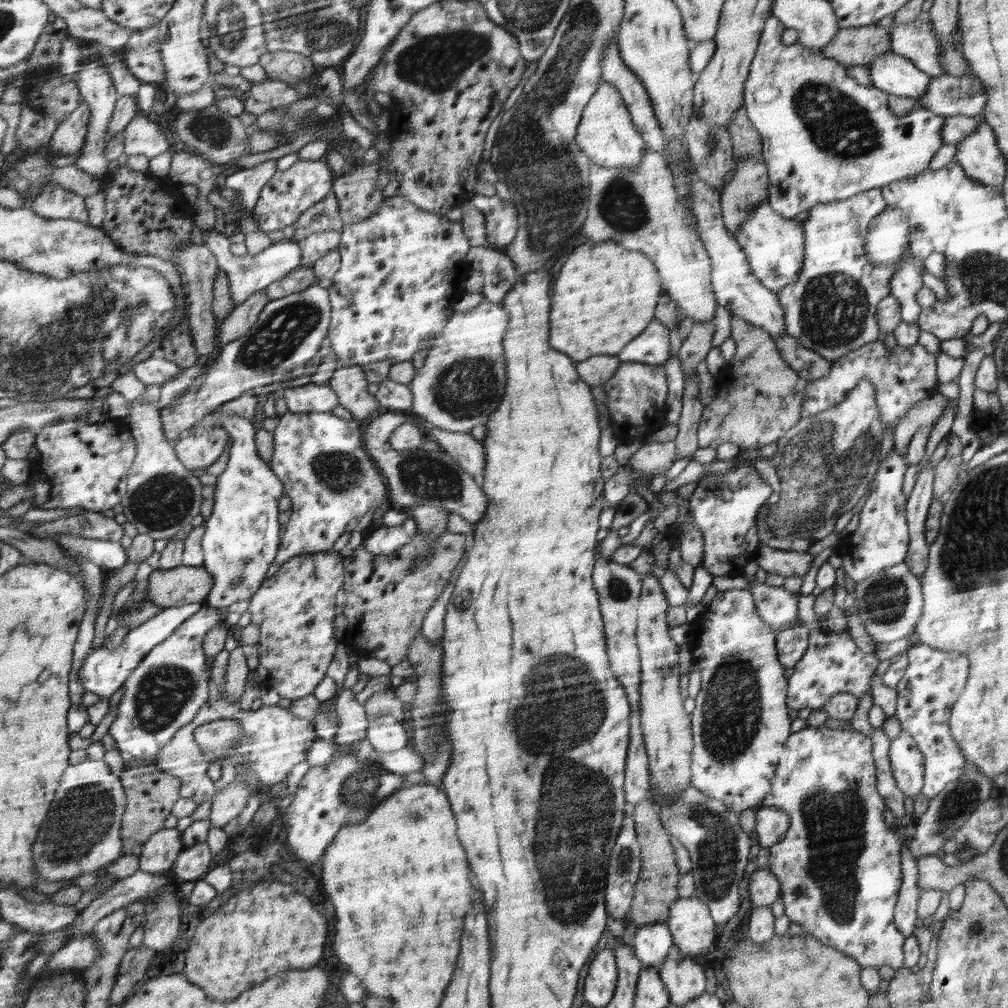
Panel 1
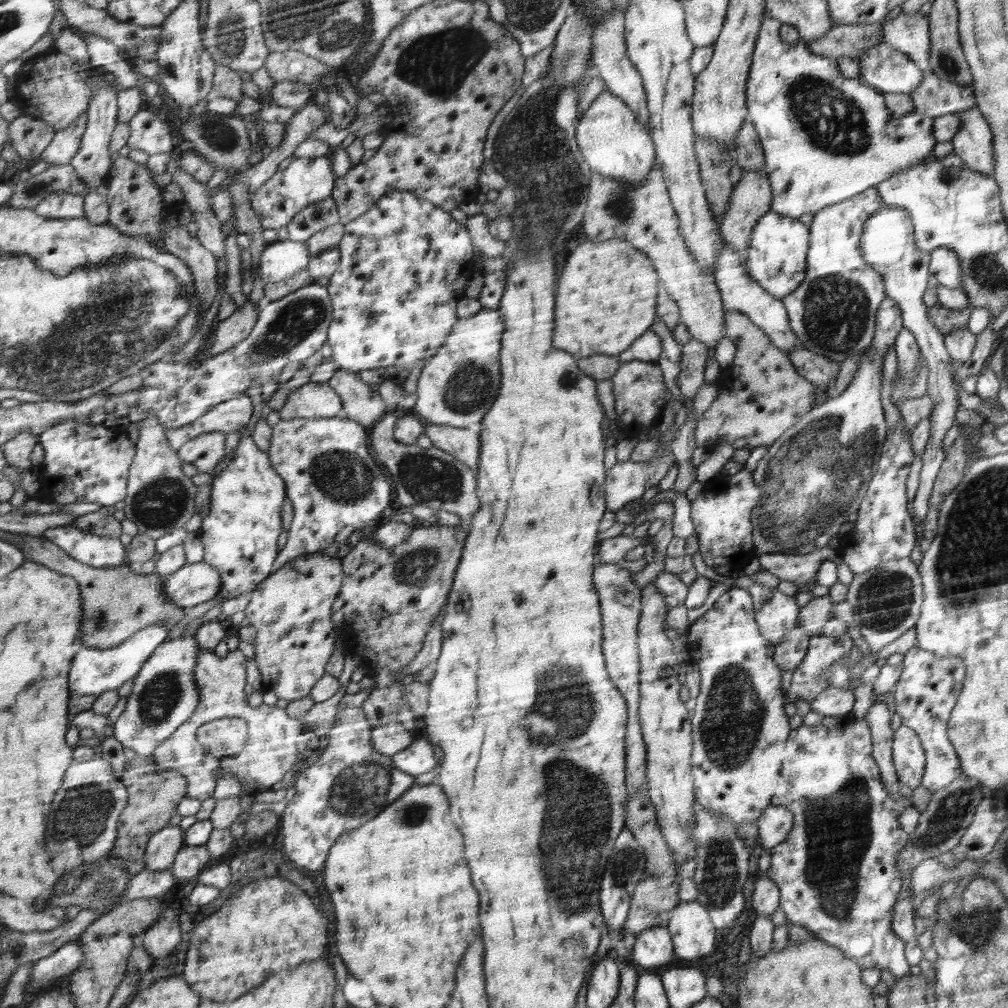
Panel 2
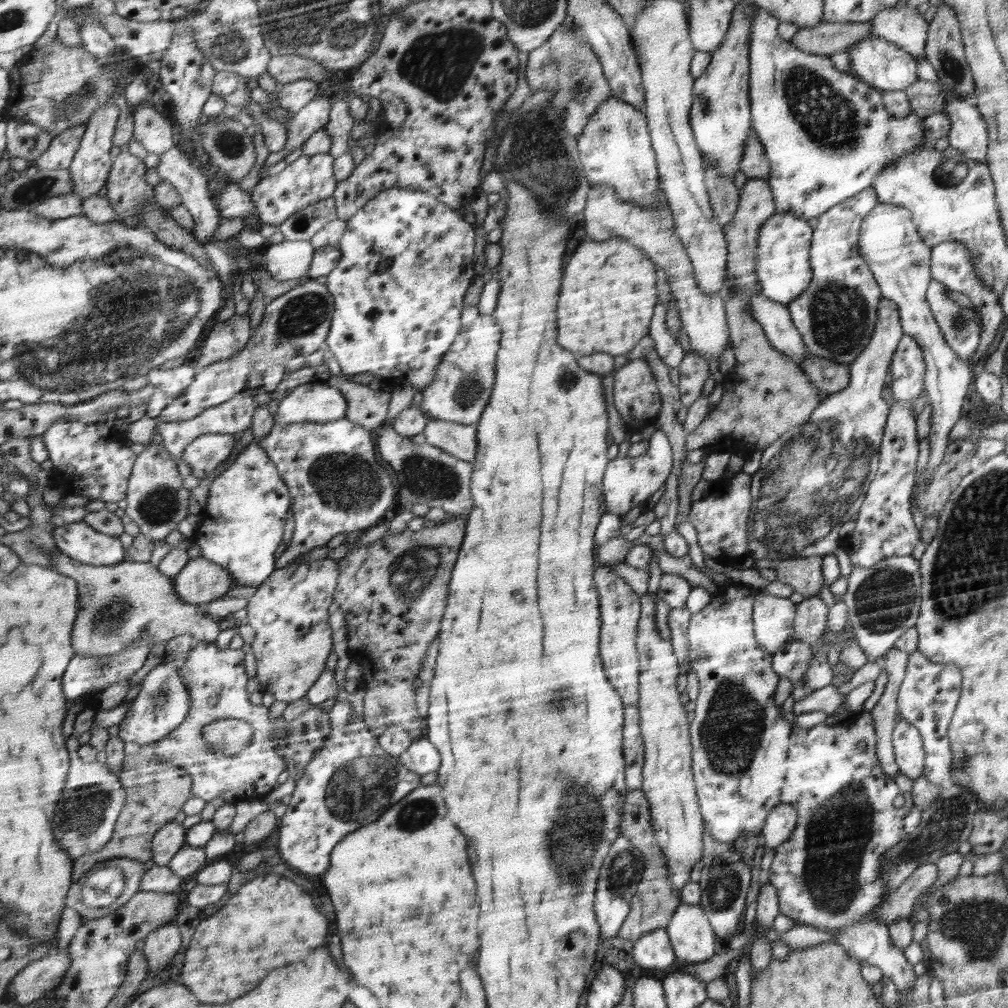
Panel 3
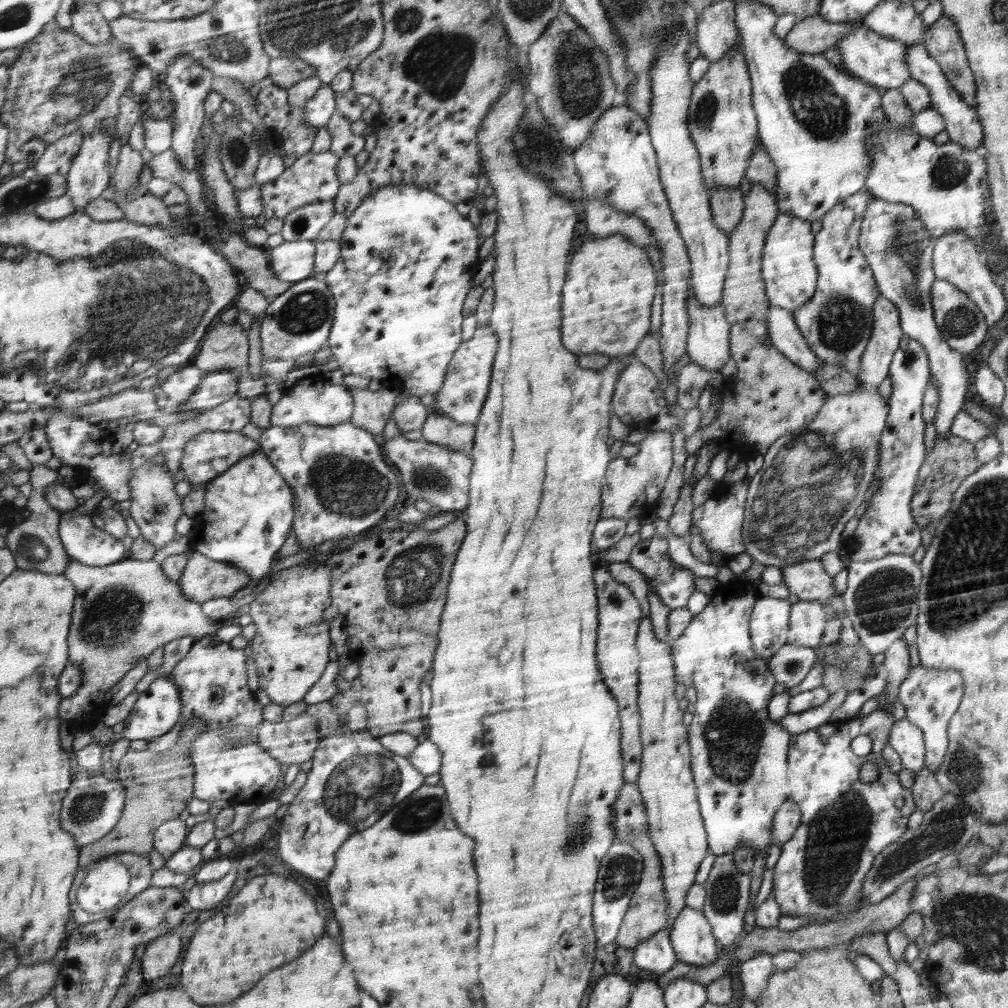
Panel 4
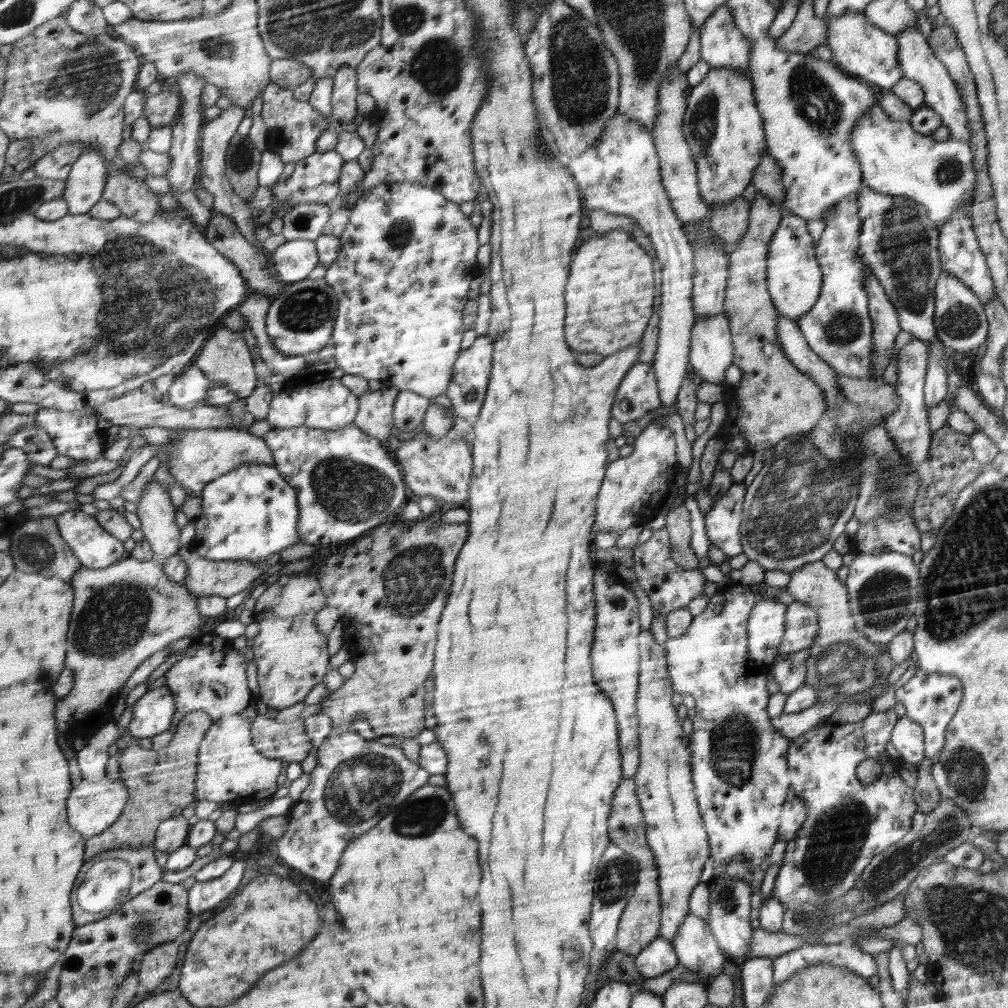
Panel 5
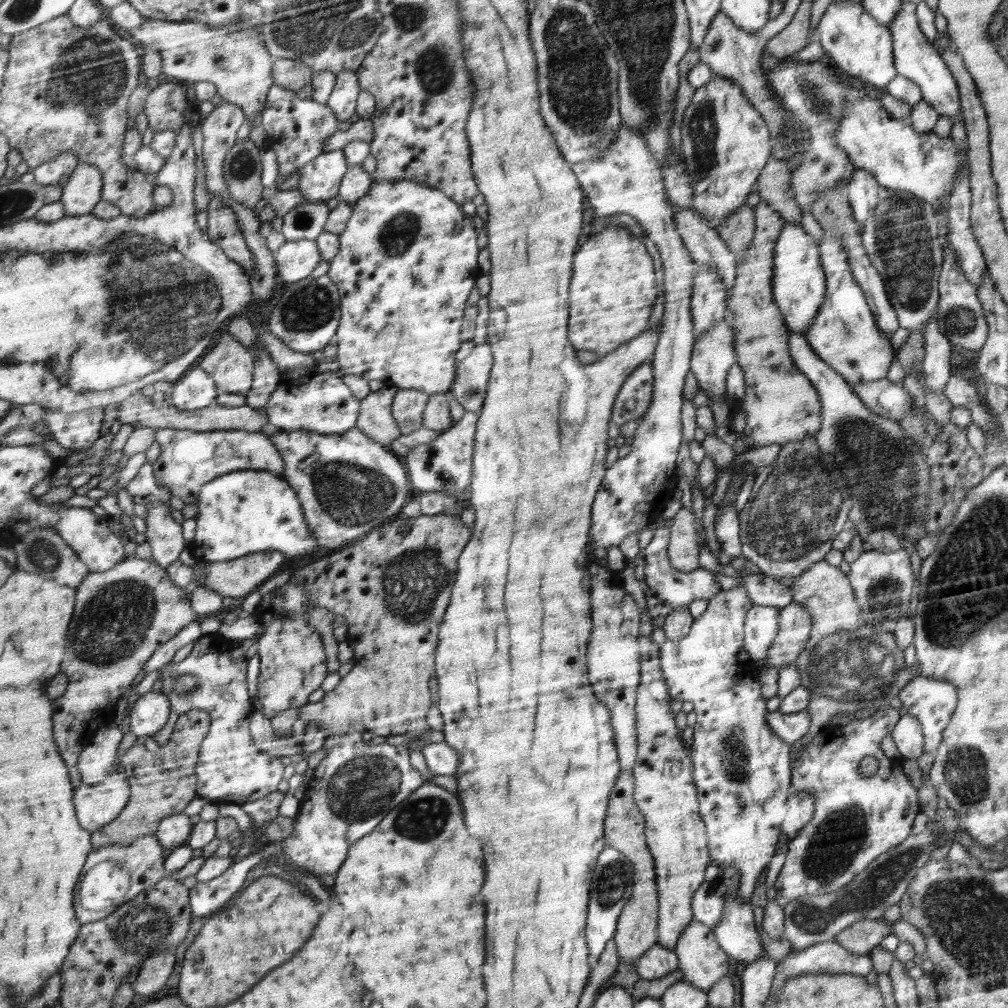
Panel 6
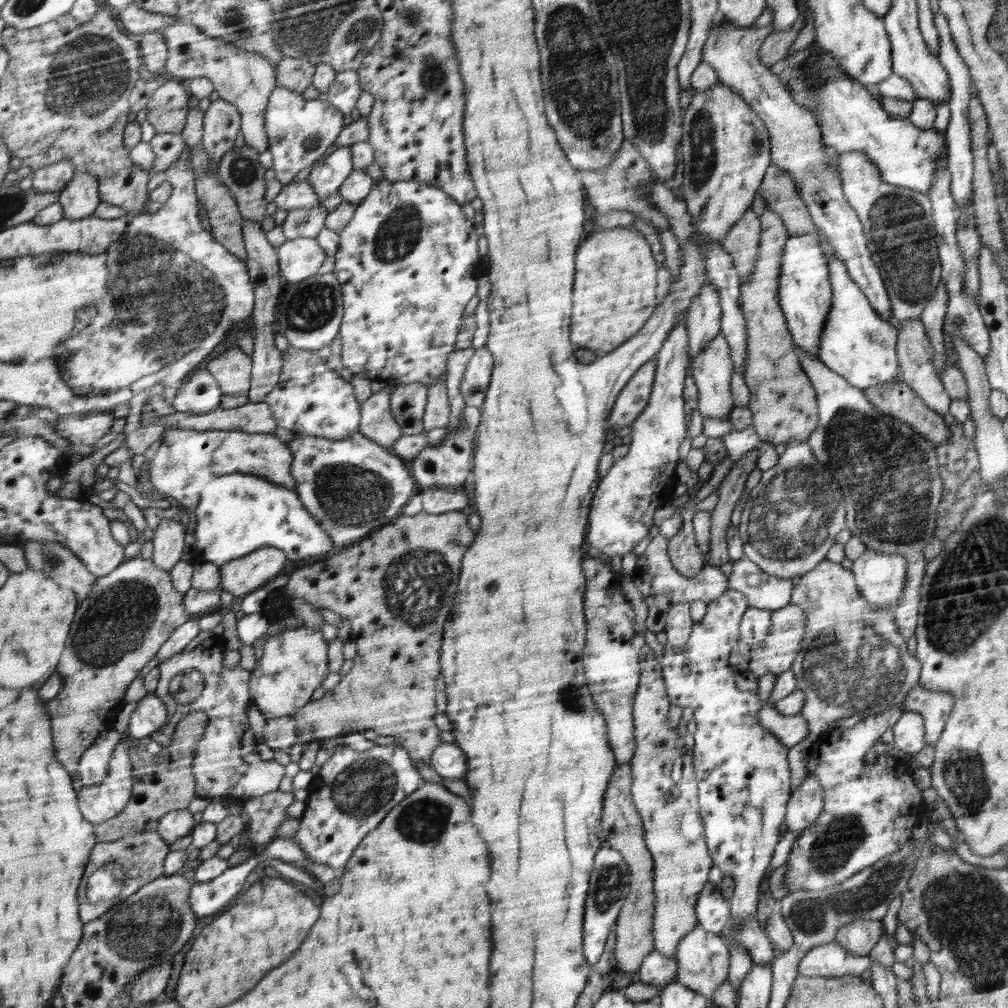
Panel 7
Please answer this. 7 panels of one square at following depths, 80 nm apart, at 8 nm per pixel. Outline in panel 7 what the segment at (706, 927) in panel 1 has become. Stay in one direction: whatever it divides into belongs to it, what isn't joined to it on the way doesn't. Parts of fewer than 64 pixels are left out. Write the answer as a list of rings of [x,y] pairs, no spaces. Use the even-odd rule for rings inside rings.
[[[698,922],[692,932],[680,940],[678,947],[676,982],[686,985],[689,989],[701,992],[701,995],[712,998],[713,992],[726,980],[728,976],[728,962],[730,962],[730,952],[723,938],[710,932],[706,932],[704,927]]]

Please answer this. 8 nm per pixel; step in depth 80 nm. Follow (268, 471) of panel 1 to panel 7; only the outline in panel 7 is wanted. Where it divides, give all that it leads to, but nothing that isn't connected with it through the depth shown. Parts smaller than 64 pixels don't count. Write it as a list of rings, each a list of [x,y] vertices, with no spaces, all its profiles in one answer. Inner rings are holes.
[[[232,474],[215,478],[203,492],[200,506],[196,508],[197,545],[196,552],[202,552],[202,560],[222,566],[233,560],[243,559],[244,555],[258,551],[262,547],[276,547],[287,552],[288,560],[318,558],[332,550],[333,543],[328,533],[322,531],[320,523],[304,508],[303,501],[292,489],[277,485],[264,477],[252,474]]]

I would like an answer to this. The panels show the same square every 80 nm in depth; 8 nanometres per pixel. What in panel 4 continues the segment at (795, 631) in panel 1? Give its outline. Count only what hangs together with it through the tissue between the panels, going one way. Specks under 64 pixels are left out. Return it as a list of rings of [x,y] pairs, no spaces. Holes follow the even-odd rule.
[[[786,643],[769,660],[770,672],[776,682],[786,685],[787,690],[798,686],[809,673],[815,662],[815,648],[794,646]]]

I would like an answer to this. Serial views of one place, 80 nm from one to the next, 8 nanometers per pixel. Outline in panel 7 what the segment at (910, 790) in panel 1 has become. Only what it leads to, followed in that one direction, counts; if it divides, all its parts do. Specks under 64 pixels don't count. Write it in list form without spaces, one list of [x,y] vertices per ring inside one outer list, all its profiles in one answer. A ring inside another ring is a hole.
[[[904,711],[892,728],[893,743],[902,752],[918,754],[924,748],[925,720],[920,712]]]

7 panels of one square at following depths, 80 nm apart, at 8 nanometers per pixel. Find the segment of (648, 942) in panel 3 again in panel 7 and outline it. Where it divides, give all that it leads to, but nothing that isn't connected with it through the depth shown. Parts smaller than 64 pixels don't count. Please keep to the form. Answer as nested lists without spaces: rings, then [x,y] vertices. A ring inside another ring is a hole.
[[[656,951],[646,956],[636,972],[638,980],[662,988],[674,982],[676,974],[677,960]]]

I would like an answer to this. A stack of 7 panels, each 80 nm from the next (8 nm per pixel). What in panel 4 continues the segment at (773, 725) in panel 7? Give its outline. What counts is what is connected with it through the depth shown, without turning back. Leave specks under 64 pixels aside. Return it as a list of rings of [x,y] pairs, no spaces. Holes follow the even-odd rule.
[[[844,686],[840,691],[831,694],[824,704],[796,714],[788,713],[786,717],[778,720],[778,722],[793,735],[811,731],[813,728],[821,725],[825,726],[829,722],[832,712],[844,702],[849,692],[850,687]]]

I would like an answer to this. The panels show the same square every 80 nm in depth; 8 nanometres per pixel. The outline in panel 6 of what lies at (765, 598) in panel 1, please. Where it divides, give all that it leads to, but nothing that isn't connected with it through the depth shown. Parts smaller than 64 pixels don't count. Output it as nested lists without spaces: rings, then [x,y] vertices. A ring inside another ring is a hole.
[[[756,605],[747,612],[744,628],[744,648],[753,662],[761,661],[768,654],[779,629],[779,608]]]

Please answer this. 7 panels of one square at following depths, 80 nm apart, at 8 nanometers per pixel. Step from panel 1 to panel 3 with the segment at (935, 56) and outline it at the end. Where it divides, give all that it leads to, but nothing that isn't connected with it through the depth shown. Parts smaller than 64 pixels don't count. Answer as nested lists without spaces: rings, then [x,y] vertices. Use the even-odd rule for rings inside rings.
[[[891,6],[879,12],[870,24],[874,36],[892,42],[915,59],[925,58],[930,23],[917,9]]]

